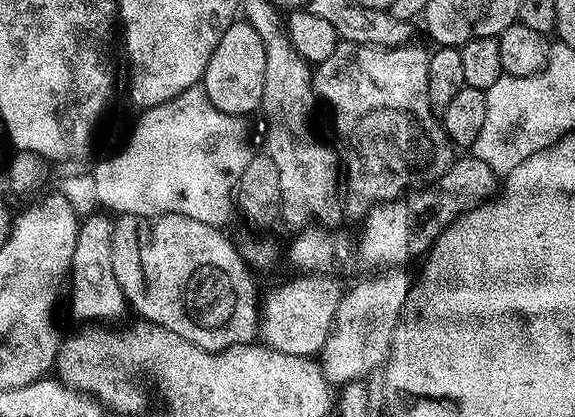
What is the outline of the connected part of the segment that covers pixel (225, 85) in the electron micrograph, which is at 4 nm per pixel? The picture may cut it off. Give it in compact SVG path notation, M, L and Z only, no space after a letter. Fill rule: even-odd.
M237 19L228 27L226 34L222 34L218 47L214 49L214 54L210 54L210 62L206 62L202 86L206 90L210 102L214 102L214 106L218 106L218 110L231 116L248 118L251 117L252 111L260 108L262 90L266 86L266 46L262 42L262 38L258 36L258 30L254 30L254 26L250 26L247 20Z

